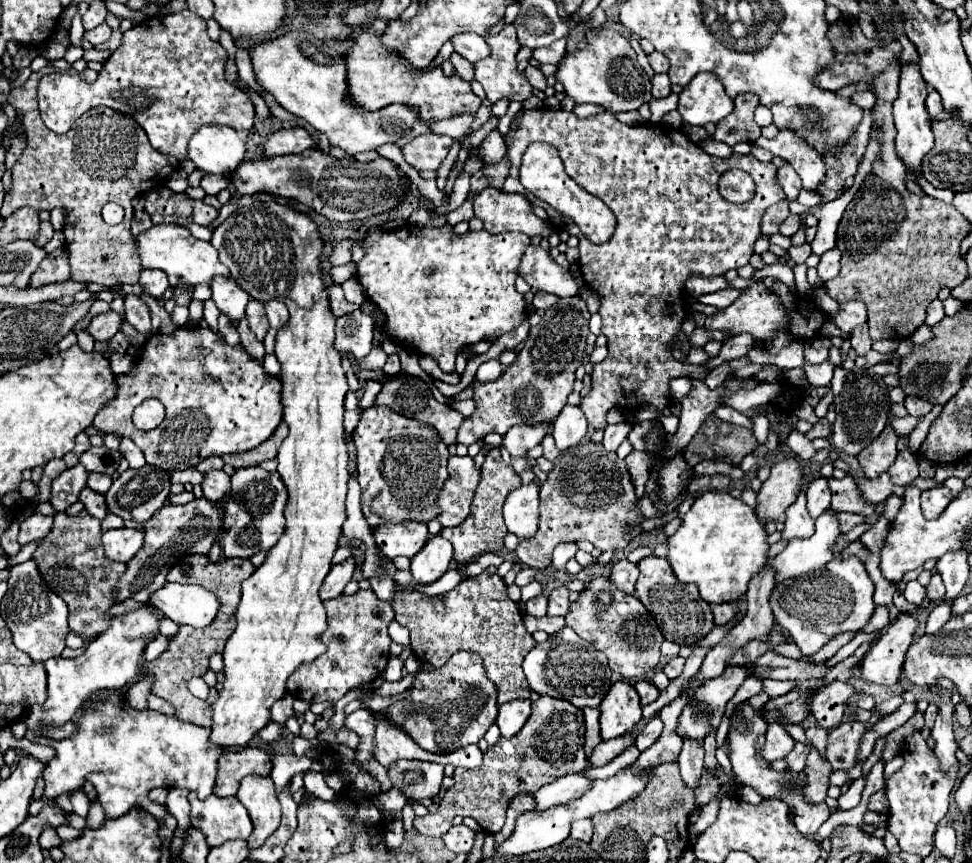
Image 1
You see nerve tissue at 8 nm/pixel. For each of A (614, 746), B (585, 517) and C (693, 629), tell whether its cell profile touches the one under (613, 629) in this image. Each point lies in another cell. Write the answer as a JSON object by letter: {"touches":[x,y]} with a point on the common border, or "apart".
{"A":"apart","B":"apart","C":{"touches":[650,614]}}

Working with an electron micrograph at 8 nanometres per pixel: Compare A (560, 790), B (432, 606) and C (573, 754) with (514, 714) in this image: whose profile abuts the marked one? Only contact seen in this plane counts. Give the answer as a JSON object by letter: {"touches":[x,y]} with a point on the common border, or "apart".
{"A":"apart","B":{"touches":[513,700]},"C":{"touches":[522,725]}}

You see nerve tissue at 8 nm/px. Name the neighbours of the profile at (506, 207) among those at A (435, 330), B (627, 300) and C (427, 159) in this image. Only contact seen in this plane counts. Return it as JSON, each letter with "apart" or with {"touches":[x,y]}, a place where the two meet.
{"A":{"touches":[506,231]},"B":{"touches":[518,194]},"C":"apart"}

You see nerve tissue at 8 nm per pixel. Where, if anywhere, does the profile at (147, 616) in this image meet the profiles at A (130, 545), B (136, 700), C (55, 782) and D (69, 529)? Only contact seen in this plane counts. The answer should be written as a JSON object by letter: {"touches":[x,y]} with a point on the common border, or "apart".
{"A":"apart","B":{"touches":[133,683]},"C":{"touches":[112,692]},"D":{"touches":[102,631]}}

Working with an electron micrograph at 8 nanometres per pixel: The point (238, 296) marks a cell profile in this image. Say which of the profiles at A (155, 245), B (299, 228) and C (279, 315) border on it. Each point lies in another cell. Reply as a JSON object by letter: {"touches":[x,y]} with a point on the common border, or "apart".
{"A":{"touches":[218,275]},"B":{"touches":[240,285]},"C":"apart"}

